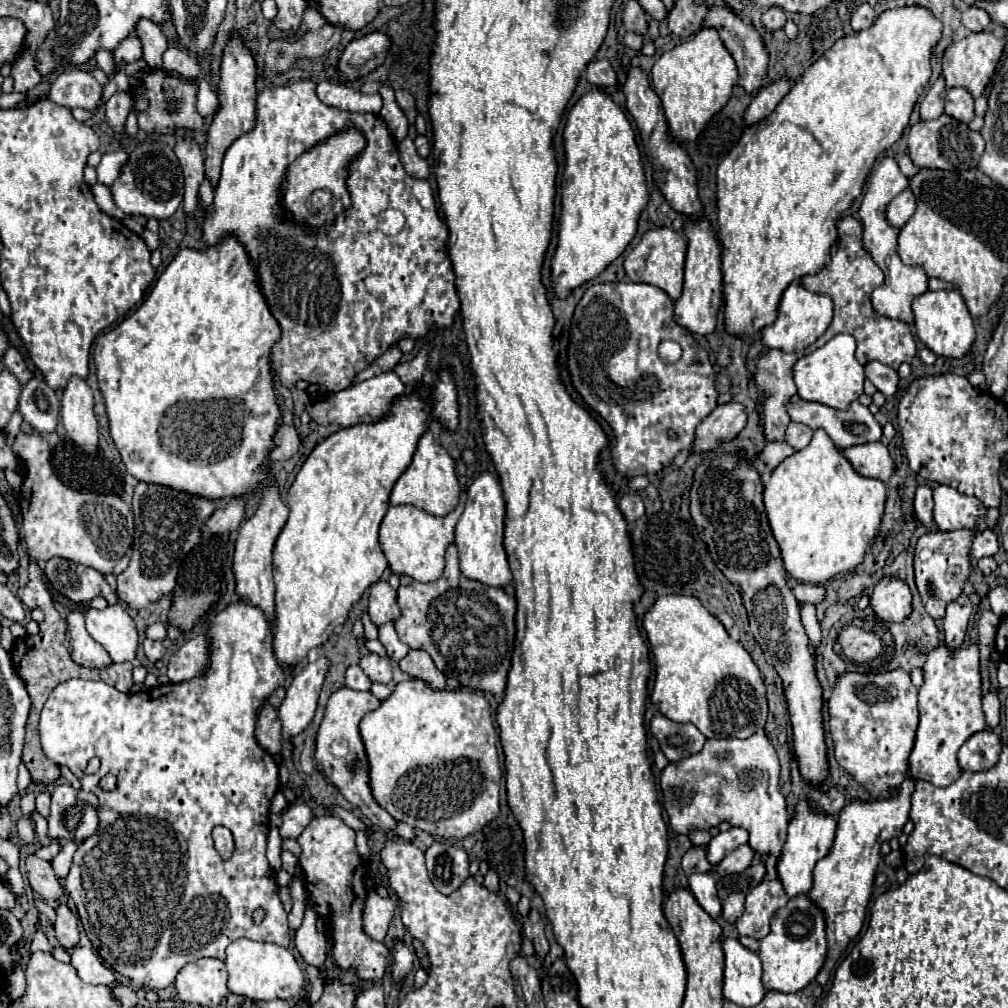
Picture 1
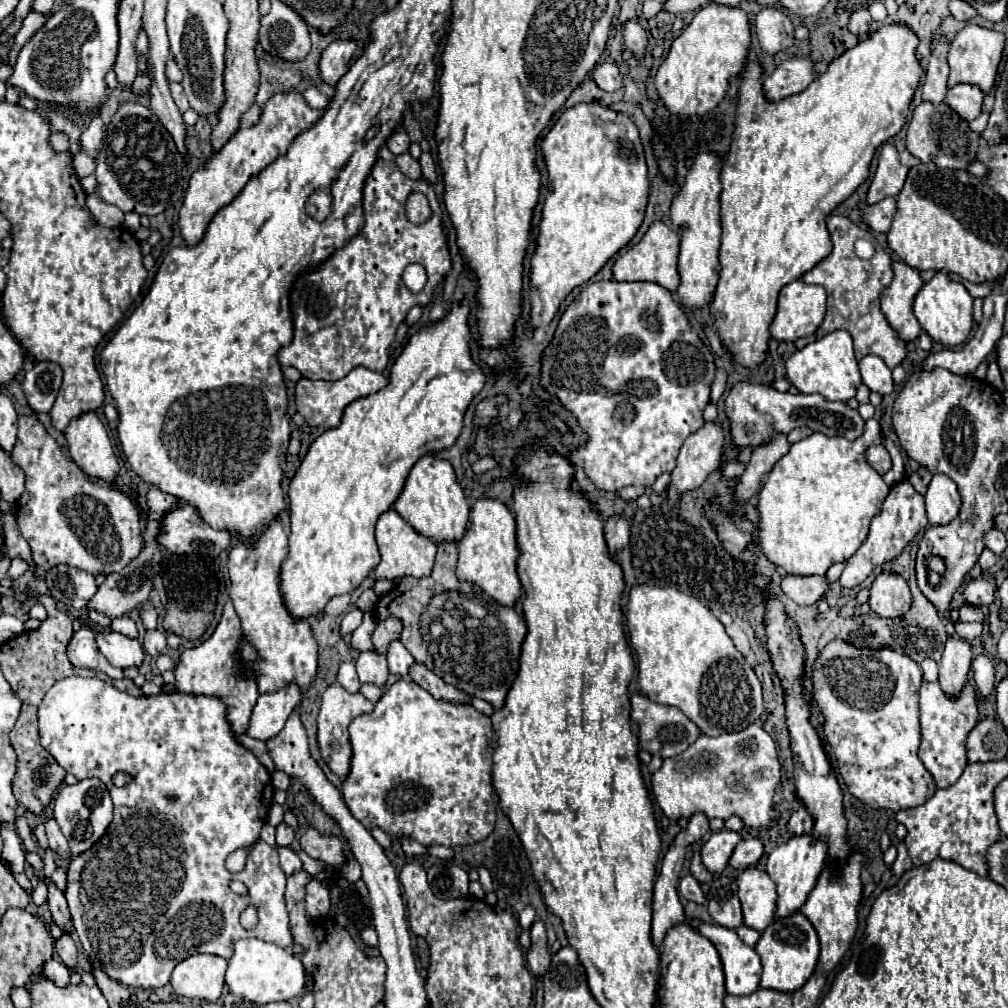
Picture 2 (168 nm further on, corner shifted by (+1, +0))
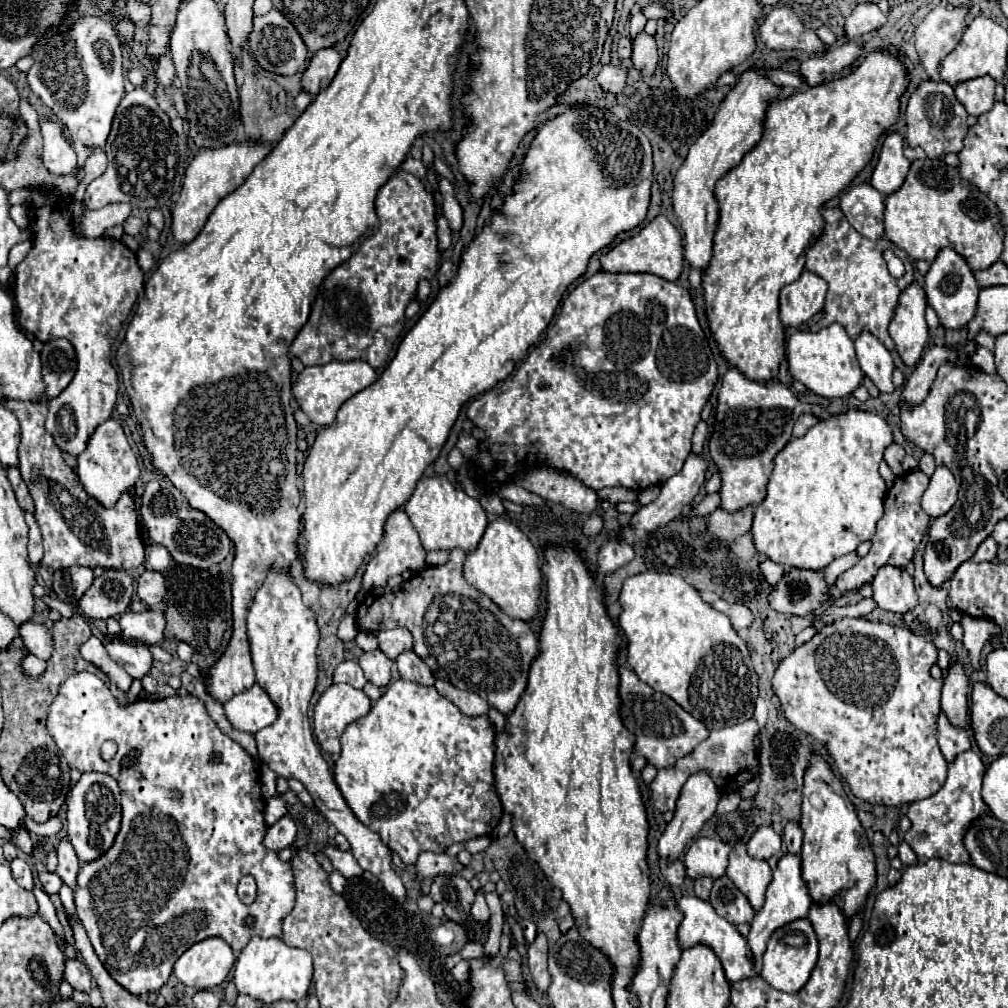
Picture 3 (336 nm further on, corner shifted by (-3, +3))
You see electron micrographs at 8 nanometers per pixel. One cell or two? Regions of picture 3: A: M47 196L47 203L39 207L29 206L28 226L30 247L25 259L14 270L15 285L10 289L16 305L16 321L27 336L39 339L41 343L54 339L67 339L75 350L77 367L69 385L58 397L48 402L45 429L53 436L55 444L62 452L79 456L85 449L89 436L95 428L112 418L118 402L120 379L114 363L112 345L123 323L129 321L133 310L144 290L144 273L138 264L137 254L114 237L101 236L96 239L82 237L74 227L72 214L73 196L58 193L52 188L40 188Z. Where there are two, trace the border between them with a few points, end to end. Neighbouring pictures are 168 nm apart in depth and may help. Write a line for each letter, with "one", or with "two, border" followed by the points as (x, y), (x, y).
A: one

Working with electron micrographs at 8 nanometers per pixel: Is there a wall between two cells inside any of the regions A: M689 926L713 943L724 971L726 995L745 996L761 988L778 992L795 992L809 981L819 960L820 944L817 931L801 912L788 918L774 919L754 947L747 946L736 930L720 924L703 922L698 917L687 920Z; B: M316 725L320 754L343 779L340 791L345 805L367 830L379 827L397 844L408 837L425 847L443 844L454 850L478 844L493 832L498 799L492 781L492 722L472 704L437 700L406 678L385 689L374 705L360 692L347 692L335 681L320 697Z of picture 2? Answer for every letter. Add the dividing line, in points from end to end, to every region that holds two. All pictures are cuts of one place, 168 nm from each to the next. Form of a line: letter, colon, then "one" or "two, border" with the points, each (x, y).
A: two, border (754, 947), (761, 966), (759, 987)
B: two, border (374, 705), (368, 713), (357, 715), (347, 726), (351, 755), (349, 769), (343, 779)

